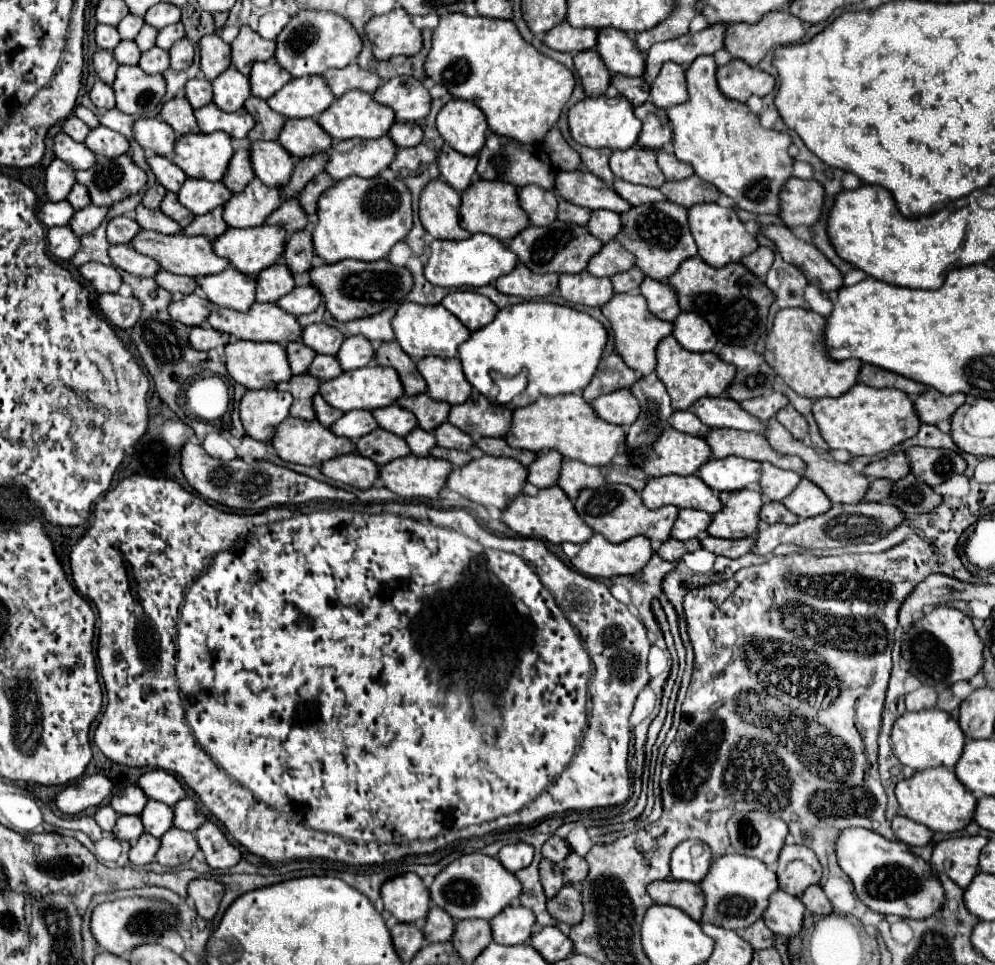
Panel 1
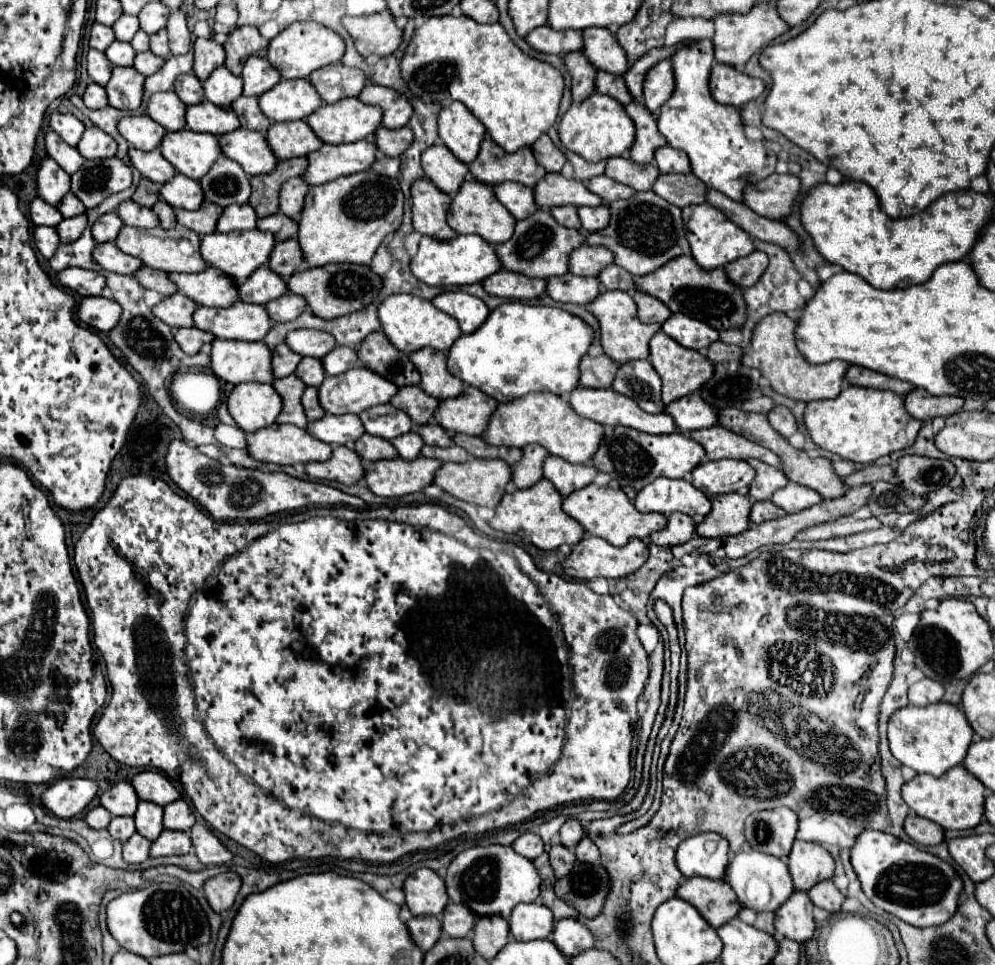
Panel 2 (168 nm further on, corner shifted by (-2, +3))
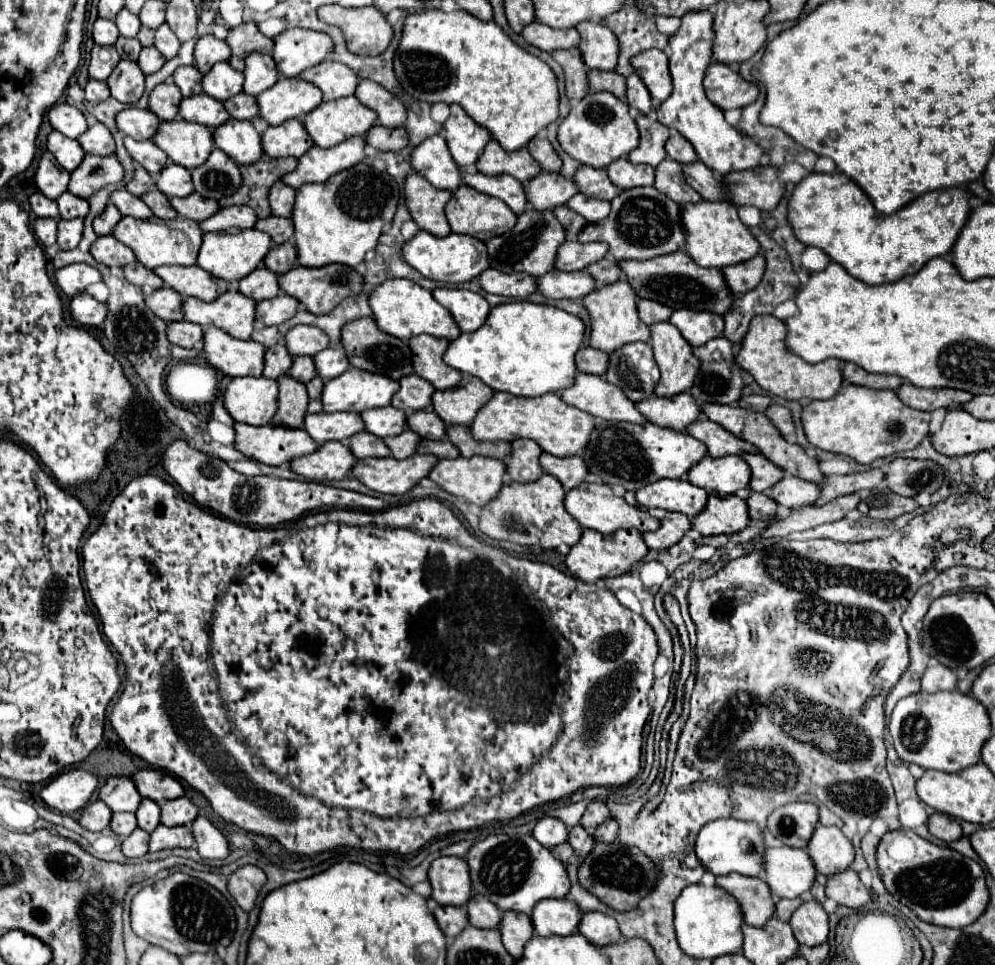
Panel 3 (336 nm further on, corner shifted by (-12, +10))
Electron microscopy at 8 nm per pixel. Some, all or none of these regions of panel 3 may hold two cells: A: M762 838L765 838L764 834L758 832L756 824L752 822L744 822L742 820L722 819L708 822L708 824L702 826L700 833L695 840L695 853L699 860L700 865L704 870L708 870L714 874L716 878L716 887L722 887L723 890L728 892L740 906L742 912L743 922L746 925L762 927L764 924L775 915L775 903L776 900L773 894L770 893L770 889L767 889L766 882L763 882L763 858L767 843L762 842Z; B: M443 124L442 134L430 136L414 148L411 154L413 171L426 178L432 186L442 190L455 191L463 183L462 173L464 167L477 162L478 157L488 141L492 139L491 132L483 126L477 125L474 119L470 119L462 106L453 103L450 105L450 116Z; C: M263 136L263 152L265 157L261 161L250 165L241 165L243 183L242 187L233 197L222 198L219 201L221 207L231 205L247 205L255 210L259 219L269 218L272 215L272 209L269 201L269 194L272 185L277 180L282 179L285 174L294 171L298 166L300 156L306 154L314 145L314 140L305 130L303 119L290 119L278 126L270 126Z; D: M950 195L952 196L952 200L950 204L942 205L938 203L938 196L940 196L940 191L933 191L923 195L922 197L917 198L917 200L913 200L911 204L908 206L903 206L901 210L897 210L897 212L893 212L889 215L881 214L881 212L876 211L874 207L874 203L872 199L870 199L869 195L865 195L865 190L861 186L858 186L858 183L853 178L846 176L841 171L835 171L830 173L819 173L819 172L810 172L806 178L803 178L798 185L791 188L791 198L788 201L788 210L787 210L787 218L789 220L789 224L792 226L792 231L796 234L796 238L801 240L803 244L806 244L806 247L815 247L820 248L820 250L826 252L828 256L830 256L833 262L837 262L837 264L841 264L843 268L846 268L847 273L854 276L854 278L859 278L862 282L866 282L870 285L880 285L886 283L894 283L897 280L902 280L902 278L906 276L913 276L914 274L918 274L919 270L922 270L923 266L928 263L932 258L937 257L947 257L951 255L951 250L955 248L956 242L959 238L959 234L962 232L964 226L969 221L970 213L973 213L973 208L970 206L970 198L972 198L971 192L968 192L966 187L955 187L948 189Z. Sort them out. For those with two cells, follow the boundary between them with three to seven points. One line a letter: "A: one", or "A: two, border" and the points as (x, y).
A: two, border (761, 876), (730, 872), (717, 877)
B: two, border (442, 134), (451, 156), (463, 168)
C: two, border (266, 156), (282, 157), (293, 155), (299, 158)
D: one

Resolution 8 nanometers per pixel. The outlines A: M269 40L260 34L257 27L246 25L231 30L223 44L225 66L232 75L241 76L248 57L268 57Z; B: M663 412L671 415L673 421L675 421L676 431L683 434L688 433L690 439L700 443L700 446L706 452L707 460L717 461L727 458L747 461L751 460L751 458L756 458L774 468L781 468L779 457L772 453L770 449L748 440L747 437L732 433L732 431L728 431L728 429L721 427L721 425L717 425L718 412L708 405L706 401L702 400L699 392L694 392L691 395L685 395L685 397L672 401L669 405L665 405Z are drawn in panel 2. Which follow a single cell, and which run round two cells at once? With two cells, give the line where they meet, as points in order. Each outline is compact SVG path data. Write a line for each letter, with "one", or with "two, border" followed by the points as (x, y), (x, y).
A: one
B: two, border (716, 425), (697, 428), (688, 433)

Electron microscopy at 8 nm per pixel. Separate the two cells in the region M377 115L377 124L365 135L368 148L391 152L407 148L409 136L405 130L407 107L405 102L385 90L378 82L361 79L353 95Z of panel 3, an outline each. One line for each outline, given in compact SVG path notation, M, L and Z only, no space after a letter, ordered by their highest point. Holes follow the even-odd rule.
M361 79L353 95L377 115L377 123L388 128L405 127L407 107L405 102L385 90L378 82Z
M377 123L365 135L368 148L378 148L378 150L386 150L391 152L390 155L400 152L403 148L407 148L409 136L405 127L388 128Z

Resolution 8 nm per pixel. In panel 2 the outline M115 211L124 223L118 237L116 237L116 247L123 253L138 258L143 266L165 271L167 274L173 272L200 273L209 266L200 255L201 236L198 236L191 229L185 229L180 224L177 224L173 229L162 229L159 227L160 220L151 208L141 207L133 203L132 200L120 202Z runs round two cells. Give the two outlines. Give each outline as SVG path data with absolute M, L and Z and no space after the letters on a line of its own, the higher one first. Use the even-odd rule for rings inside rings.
M132 200L120 202L115 210L122 219L124 226L138 227L140 229L153 229L160 226L160 220L151 208L141 207Z
M177 224L173 229L167 230L162 229L162 227L140 229L123 226L118 237L116 237L115 244L123 253L138 258L143 266L165 271L167 274L173 272L191 274L200 273L209 266L200 255L200 241L201 236L198 236L191 229L185 229L185 227Z

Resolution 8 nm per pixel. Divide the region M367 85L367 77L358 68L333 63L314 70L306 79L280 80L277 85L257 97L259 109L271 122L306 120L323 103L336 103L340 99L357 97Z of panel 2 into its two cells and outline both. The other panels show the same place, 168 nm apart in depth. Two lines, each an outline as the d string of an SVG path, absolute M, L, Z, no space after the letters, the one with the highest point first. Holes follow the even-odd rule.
M333 63L314 70L309 76L310 84L323 103L336 103L340 99L357 97L367 85L367 77L358 68L343 63Z
M309 78L280 80L257 97L259 109L271 122L306 120L323 101Z

